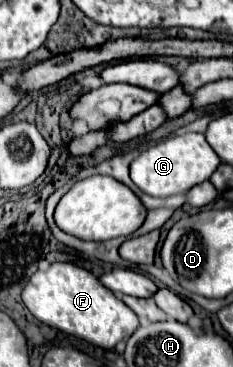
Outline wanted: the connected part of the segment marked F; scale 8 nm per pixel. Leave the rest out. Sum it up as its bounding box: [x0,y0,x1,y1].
[21,258,139,350]

